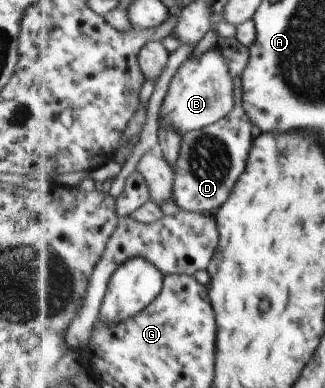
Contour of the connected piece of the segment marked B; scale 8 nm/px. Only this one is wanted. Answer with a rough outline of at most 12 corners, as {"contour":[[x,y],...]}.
{"contour":[[217,47],[183,64],[159,127],[184,135],[227,118],[237,83]]}

